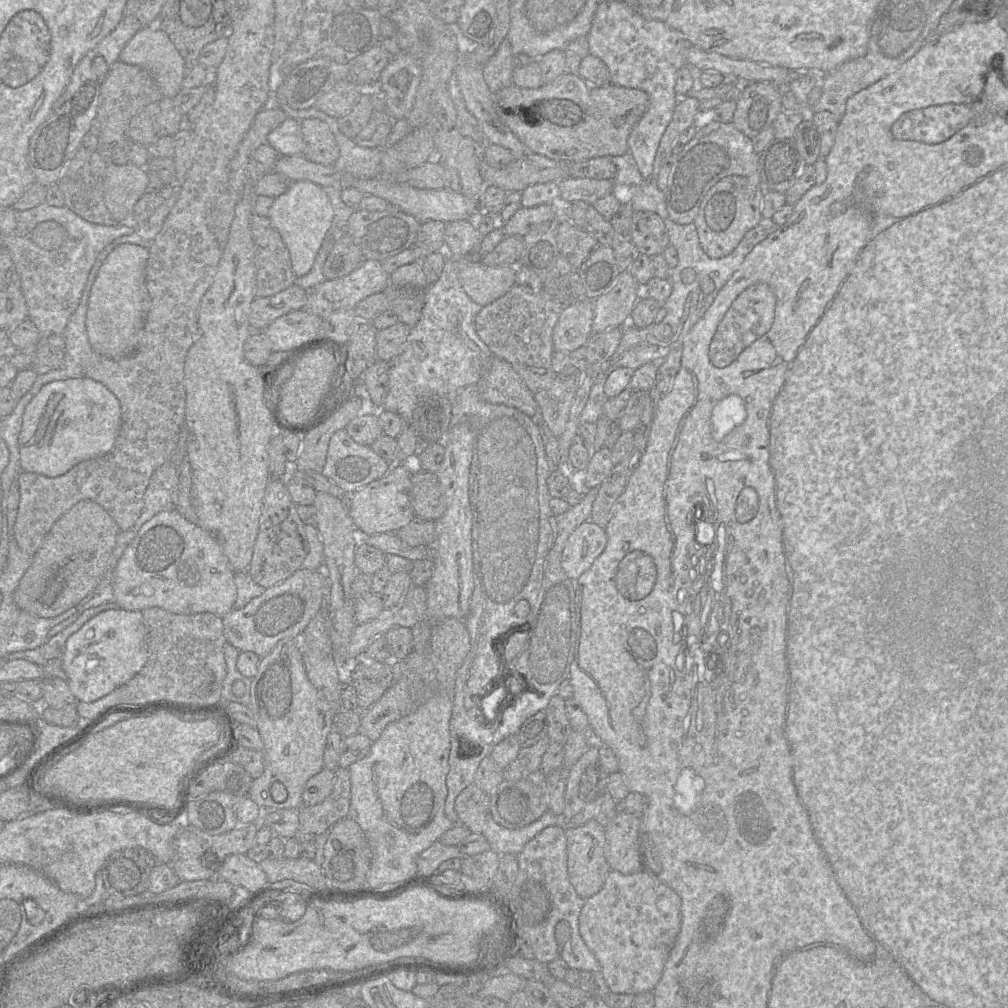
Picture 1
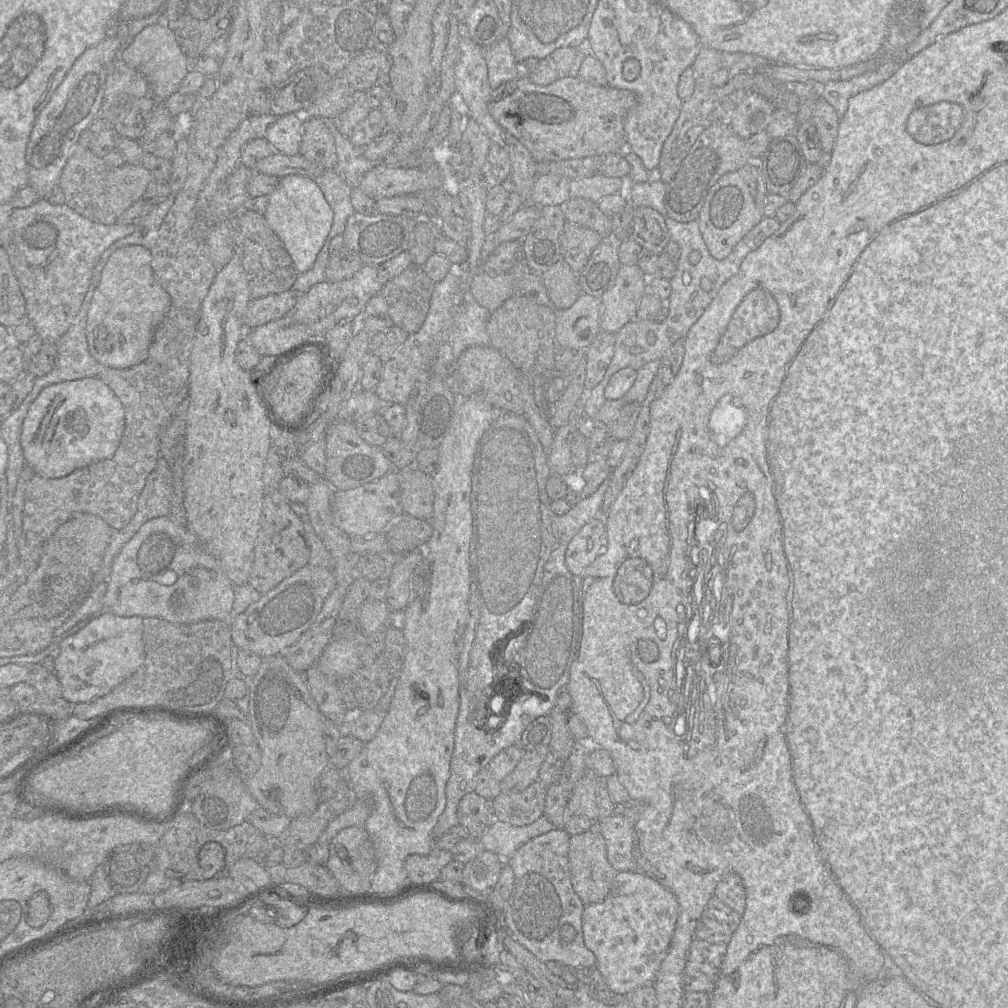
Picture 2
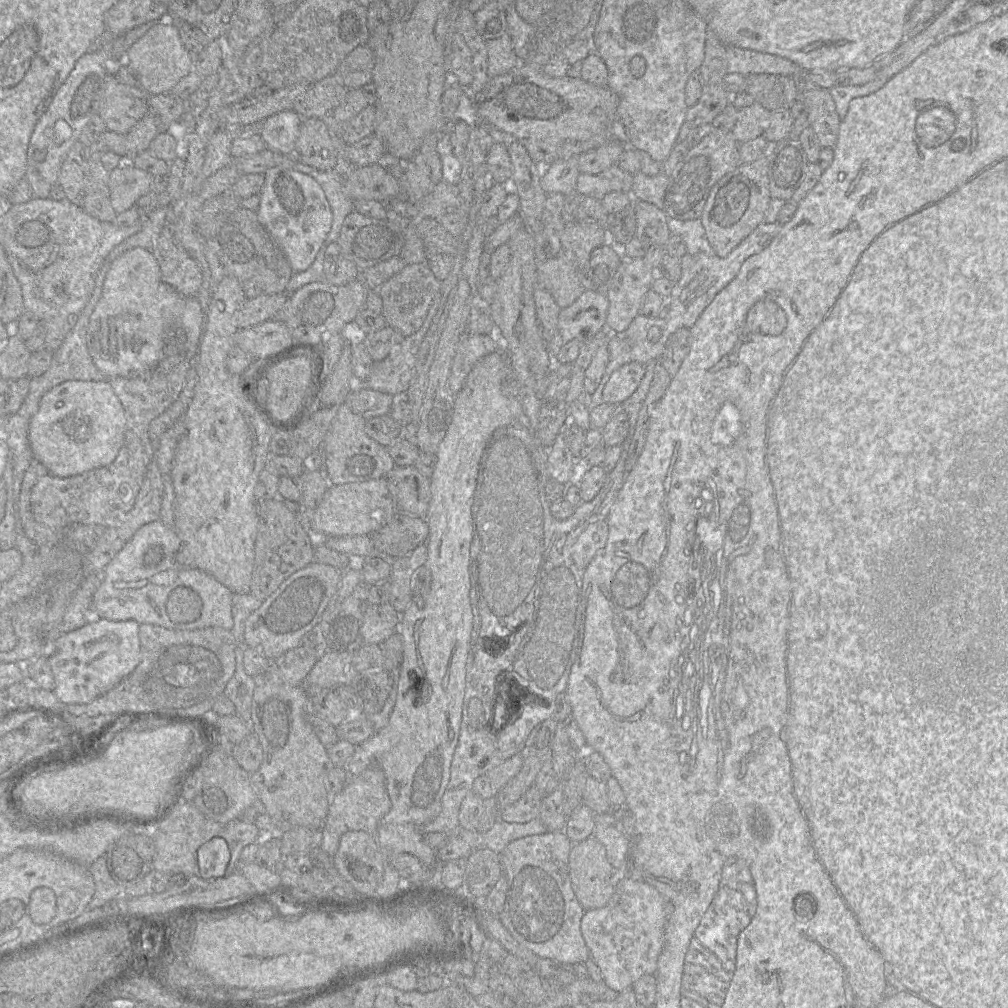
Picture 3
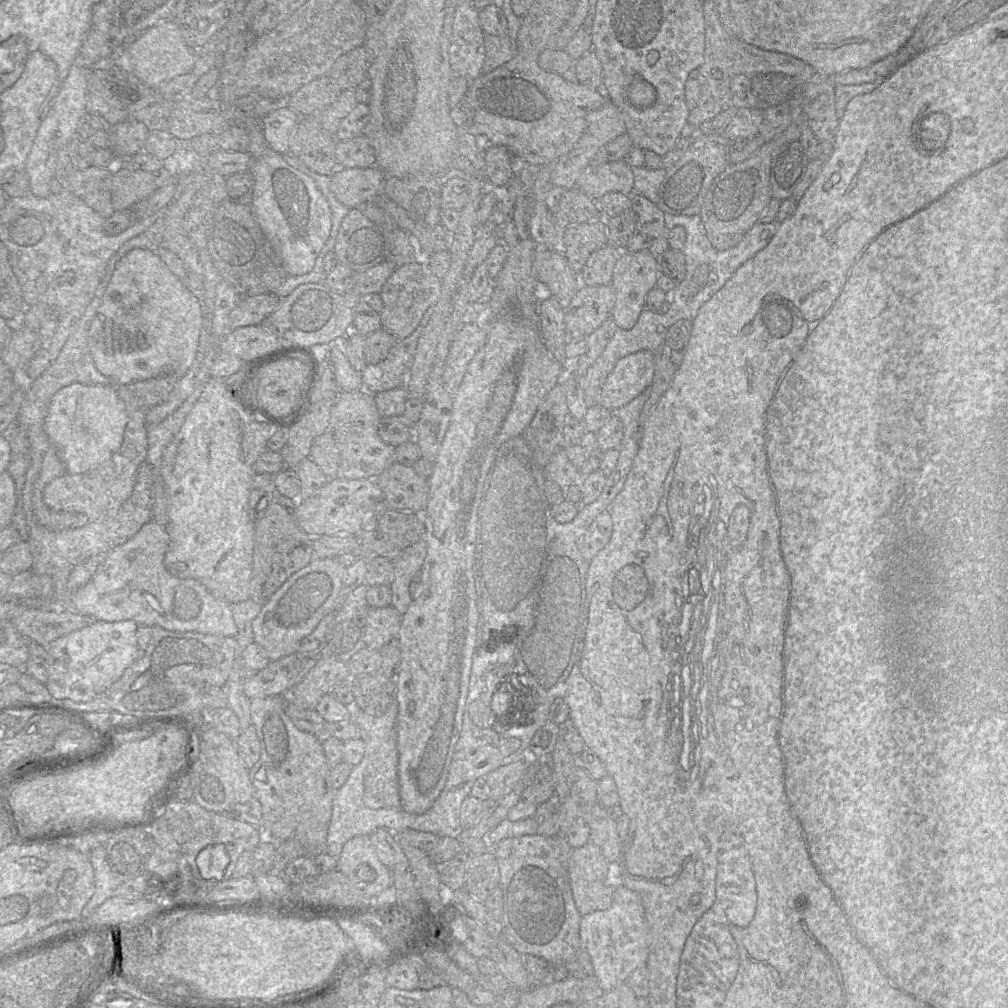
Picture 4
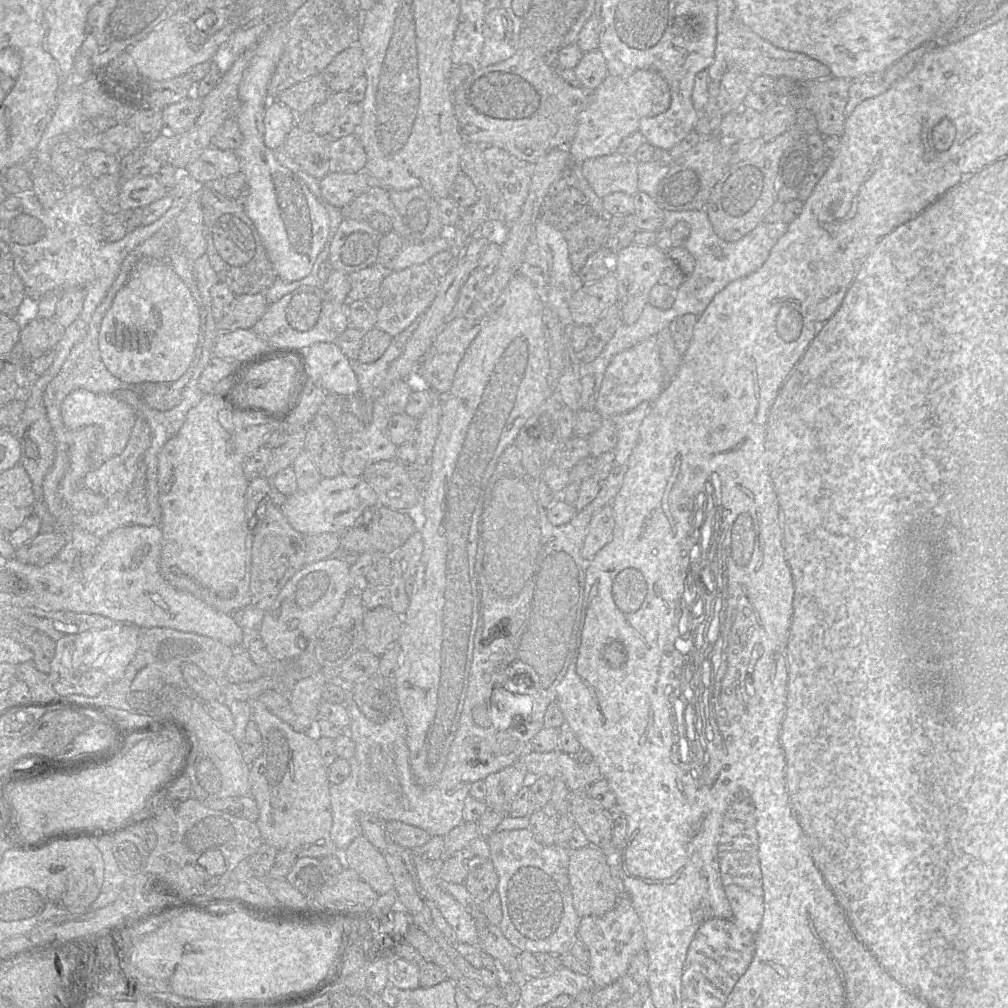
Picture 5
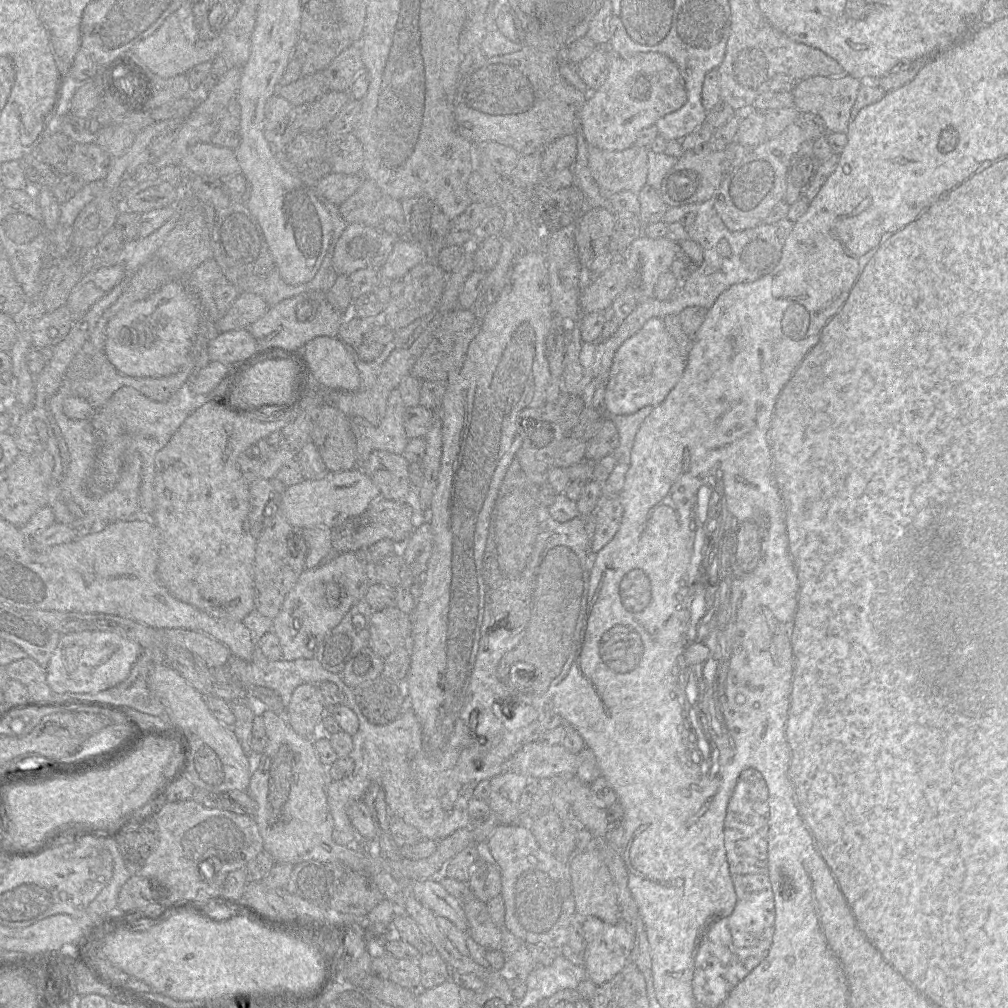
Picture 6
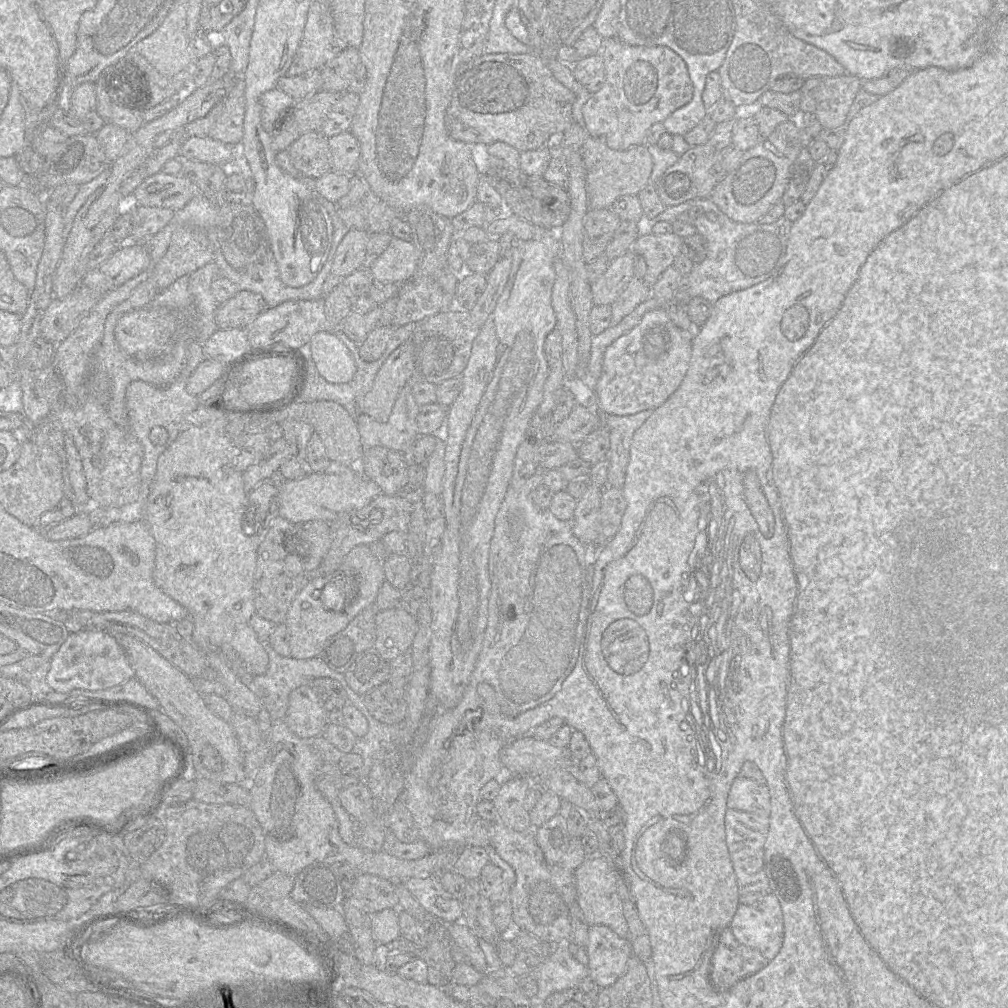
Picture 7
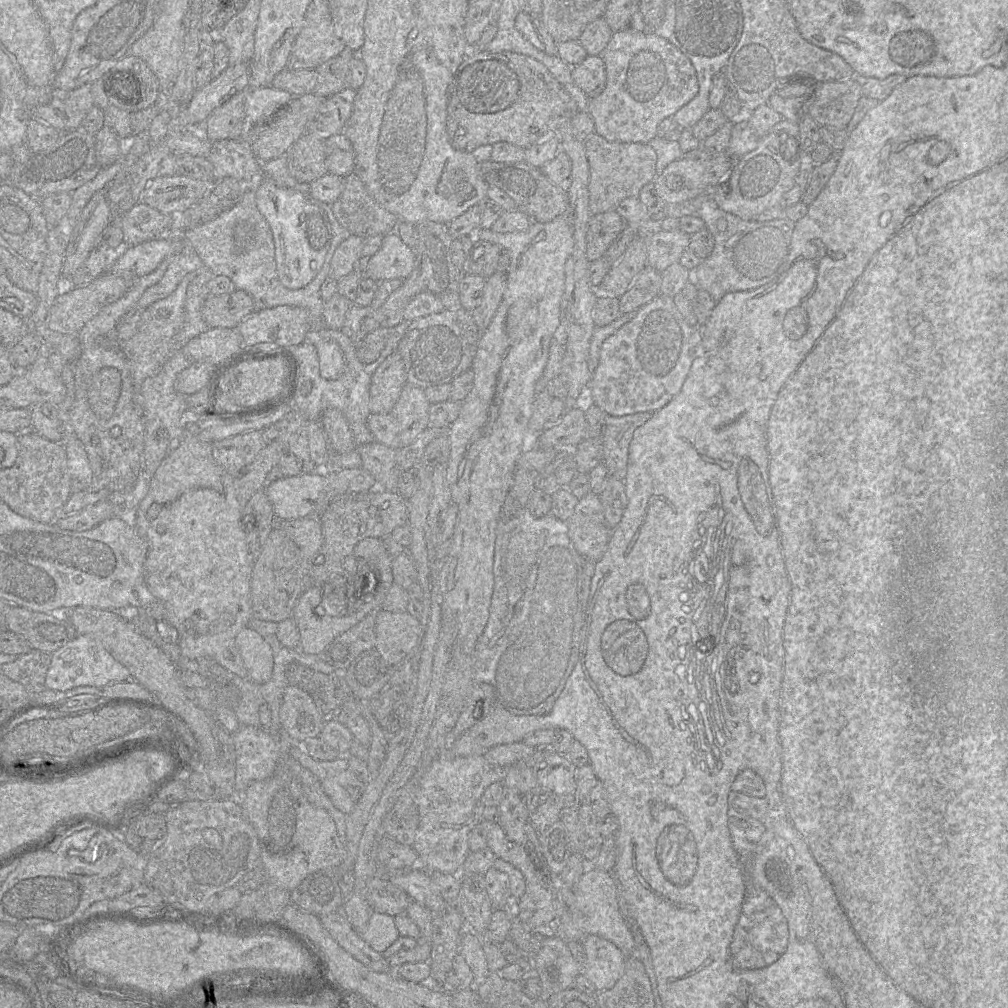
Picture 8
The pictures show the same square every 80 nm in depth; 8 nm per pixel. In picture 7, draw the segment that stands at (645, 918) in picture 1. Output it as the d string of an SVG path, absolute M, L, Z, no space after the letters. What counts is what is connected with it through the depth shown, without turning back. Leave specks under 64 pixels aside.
M603 925L589 927L586 950L588 977L600 989L614 984L624 974L633 955L630 941Z

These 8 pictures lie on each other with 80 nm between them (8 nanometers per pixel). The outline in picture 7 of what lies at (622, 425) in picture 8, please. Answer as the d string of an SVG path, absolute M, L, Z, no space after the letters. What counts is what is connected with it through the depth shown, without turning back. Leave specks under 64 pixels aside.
M643 410L633 415L606 416L606 428L609 432L610 448L607 484L622 489L626 470L630 460L630 446L638 428L651 416L654 410Z

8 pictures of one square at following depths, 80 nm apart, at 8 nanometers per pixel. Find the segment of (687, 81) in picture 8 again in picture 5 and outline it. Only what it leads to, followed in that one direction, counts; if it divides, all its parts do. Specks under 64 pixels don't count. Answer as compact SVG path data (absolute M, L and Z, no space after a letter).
M640 69L628 77L607 75L595 90L594 98L580 113L578 129L567 146L572 165L581 165L588 159L616 152L621 142L639 129L642 118L666 111L671 102L667 82L654 70Z

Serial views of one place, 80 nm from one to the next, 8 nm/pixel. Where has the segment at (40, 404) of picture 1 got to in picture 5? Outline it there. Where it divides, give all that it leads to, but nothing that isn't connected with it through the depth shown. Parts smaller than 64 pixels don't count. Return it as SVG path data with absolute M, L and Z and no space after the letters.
M87 390L71 392L61 404L61 415L68 430L74 431L85 426L97 428L97 441L91 453L91 468L124 450L137 417L134 409L115 395L98 394Z

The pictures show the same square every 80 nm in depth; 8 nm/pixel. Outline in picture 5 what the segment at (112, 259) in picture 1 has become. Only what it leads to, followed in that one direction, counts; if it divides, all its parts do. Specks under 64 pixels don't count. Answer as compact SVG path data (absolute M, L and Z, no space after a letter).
M142 258L129 272L125 284L116 293L102 319L99 330L101 358L114 376L129 384L176 381L186 372L193 360L199 329L199 307L172 266L155 258Z

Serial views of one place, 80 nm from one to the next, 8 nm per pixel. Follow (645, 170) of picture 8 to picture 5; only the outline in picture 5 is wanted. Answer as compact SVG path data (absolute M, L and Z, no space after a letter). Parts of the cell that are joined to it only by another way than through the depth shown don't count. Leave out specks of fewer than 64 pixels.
M614 152L588 159L580 166L583 176L601 199L615 192L632 196L639 191L639 162L635 155Z

